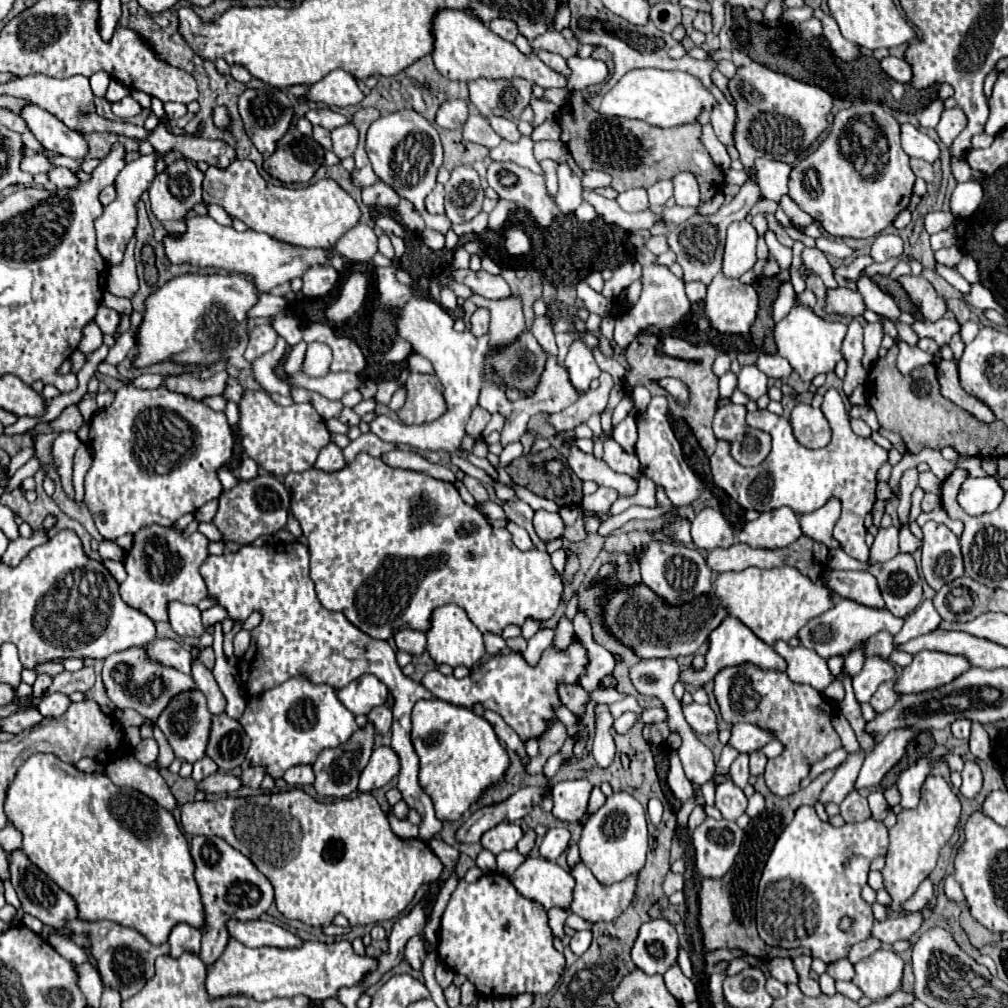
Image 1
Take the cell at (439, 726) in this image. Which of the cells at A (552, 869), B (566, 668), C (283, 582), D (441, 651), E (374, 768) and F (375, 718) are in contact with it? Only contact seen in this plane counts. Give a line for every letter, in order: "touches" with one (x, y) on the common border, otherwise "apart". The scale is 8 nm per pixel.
A: apart
B: touches (451, 702)
C: touches (418, 760)
D: apart
E: apart
F: apart

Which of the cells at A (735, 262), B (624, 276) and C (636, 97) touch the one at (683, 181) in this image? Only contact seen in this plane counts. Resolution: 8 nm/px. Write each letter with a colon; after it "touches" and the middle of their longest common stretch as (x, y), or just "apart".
A: apart
B: apart
C: apart

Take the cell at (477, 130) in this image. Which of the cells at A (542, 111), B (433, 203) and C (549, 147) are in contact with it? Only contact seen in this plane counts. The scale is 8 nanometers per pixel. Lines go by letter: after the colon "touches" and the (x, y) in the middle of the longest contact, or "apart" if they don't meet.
A: apart
B: apart
C: apart

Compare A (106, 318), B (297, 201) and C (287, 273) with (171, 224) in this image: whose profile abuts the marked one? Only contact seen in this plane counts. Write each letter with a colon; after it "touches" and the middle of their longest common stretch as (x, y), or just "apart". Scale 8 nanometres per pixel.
A: apart
B: touches (202, 187)
C: touches (184, 230)

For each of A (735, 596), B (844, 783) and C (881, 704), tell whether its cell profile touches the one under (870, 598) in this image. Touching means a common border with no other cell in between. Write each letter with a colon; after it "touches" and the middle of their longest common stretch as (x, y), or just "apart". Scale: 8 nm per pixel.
A: touches (827, 585)
B: apart
C: apart

